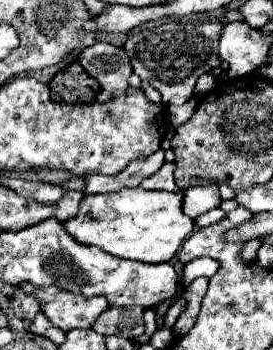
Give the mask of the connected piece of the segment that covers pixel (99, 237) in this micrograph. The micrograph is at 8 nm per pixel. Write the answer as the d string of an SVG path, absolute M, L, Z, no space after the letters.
M142 187L122 189L118 193L86 195L76 217L64 223L68 233L84 243L96 245L102 251L142 263L168 263L182 247L184 239L194 229L194 219L182 213L182 193L146 191Z

